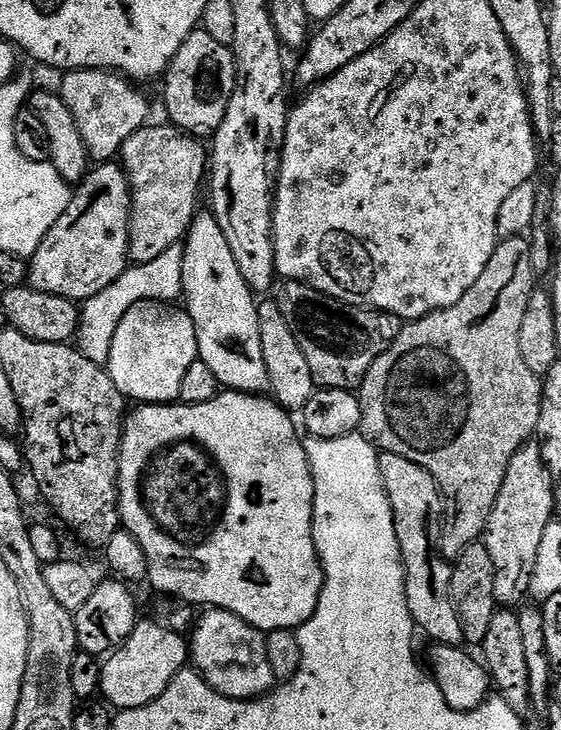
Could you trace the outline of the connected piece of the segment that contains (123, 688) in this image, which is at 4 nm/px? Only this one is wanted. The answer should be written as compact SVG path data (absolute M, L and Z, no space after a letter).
M137 619L136 629L130 634L128 643L103 661L99 695L116 710L146 706L170 686L178 673L185 671L189 660L190 644L181 633L170 632L157 621L155 624L152 620Z

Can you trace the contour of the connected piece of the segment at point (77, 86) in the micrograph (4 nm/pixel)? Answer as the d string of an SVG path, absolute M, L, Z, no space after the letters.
M77 68L65 71L63 76L58 95L66 102L66 110L74 114L74 126L78 126L89 161L115 161L126 138L149 123L147 98L136 89L139 87L135 83L111 70Z

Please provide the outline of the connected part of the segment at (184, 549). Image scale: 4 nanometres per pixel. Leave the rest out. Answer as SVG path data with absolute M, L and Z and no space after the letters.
M221 391L210 402L201 404L141 403L133 407L124 418L124 433L120 436L120 465L116 490L120 506L120 523L123 531L134 534L148 563L148 579L160 592L189 606L215 606L225 608L242 618L250 626L265 634L274 630L293 630L301 628L314 614L318 598L324 585L324 571L318 558L318 550L312 537L312 515L314 514L314 478L310 462L306 458L304 440L291 415L285 412L275 400L264 394L250 392Z

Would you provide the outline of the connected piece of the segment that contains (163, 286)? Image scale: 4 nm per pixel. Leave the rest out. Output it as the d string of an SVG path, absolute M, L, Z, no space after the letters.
M183 243L170 246L154 262L145 264L132 264L102 294L94 298L83 301L80 308L80 329L76 332L74 341L75 347L90 362L104 366L107 365L110 358L111 343L114 340L114 334L118 329L118 324L122 322L123 315L126 314L132 306L136 306L144 301L155 302L176 302L183 297L184 287L182 286L182 258L184 257Z

